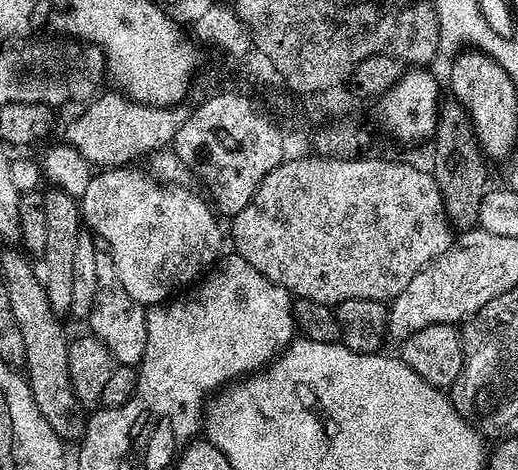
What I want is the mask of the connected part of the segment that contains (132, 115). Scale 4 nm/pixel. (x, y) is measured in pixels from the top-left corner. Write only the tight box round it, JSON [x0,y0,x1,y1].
[66,92,188,168]

